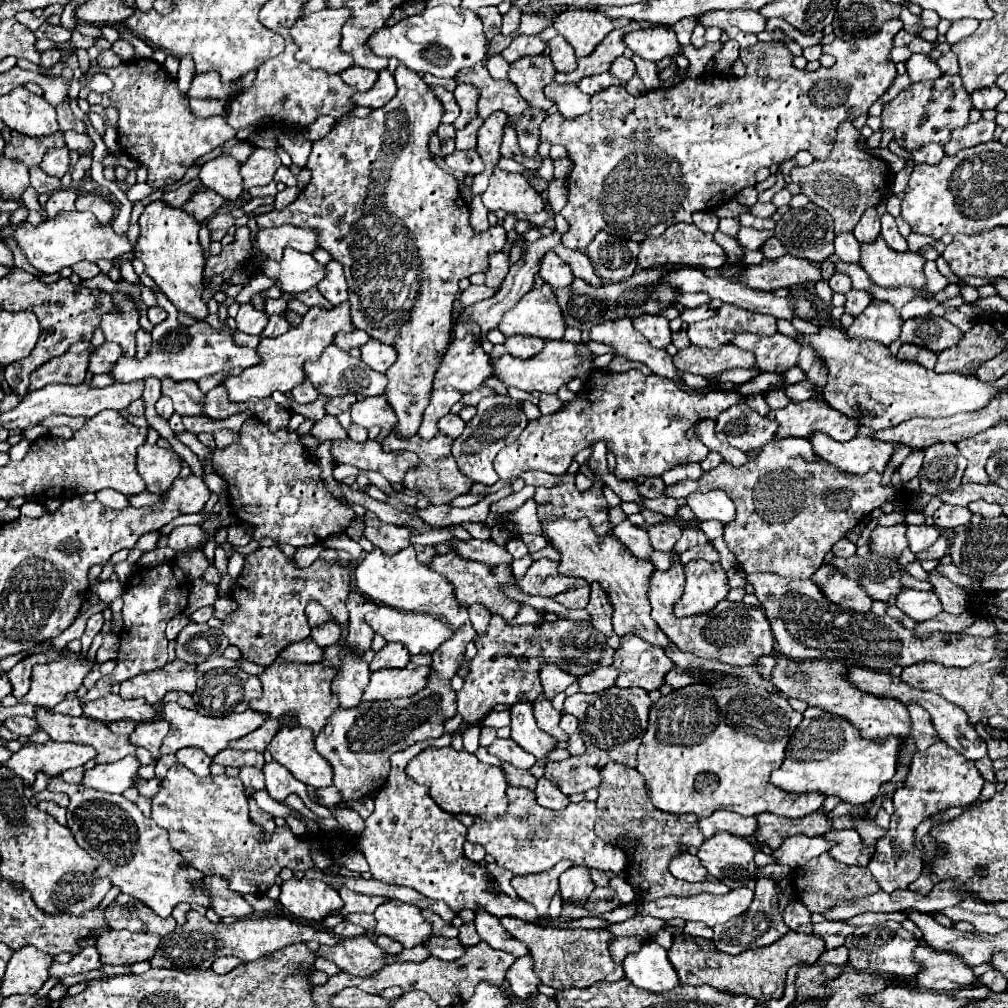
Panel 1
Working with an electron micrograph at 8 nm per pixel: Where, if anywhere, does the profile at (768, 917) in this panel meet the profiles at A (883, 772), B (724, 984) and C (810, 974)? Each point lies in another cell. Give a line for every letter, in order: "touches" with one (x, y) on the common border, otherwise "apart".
A: apart
B: touches (746, 949)
C: apart

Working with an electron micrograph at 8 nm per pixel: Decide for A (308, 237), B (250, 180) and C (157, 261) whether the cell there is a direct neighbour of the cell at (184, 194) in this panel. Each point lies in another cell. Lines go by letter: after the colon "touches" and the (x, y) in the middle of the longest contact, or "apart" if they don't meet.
A: apart
B: apart
C: touches (169, 204)

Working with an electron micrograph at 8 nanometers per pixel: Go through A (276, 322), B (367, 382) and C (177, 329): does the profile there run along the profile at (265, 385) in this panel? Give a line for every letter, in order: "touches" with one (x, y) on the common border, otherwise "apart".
A: touches (277, 336)
B: touches (314, 360)
C: touches (256, 363)

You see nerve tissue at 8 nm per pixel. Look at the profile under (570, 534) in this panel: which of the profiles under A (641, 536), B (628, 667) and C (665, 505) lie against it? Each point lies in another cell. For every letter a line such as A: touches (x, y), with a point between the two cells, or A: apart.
A: touches (627, 548)
B: touches (643, 639)
C: apart

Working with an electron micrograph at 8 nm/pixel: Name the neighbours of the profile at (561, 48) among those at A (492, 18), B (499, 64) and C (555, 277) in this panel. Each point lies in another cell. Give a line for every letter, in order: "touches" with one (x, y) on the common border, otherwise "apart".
A: apart
B: apart
C: apart

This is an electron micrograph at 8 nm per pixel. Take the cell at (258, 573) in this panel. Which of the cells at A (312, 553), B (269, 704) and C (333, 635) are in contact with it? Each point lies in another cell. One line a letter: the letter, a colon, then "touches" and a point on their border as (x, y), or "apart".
A: touches (304, 567)
B: touches (272, 661)
C: touches (338, 623)

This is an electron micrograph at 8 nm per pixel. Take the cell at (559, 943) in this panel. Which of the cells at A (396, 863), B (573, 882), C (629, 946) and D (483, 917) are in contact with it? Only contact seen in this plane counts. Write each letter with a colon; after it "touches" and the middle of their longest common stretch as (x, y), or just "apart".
A: touches (519, 918)
B: apart
C: touches (611, 954)
D: touches (513, 936)

